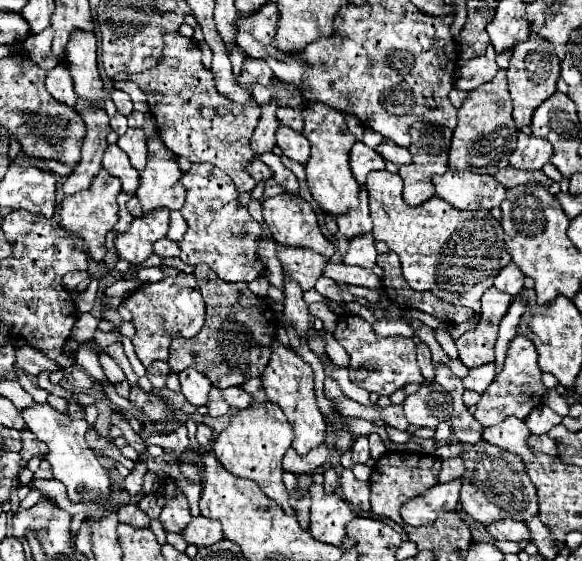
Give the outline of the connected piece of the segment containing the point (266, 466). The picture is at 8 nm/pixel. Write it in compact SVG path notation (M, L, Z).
M257 402L247 410L239 410L231 416L227 428L217 436L213 444L213 452L217 460L235 476L249 478L259 484L265 496L273 498L289 516L293 516L293 508L289 506L289 494L281 480L281 458L293 442L293 428L283 416L283 412L273 402Z

